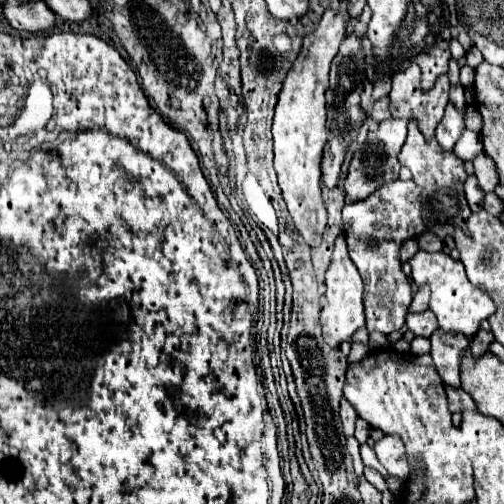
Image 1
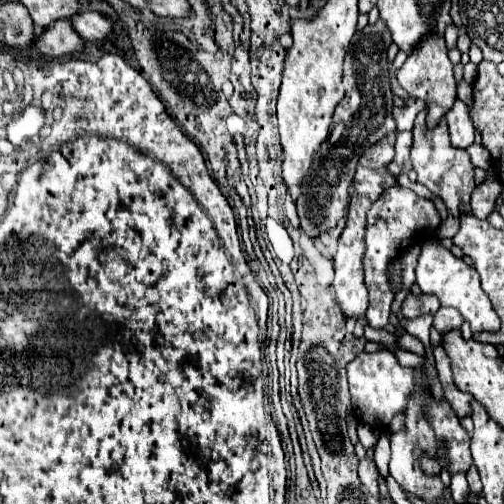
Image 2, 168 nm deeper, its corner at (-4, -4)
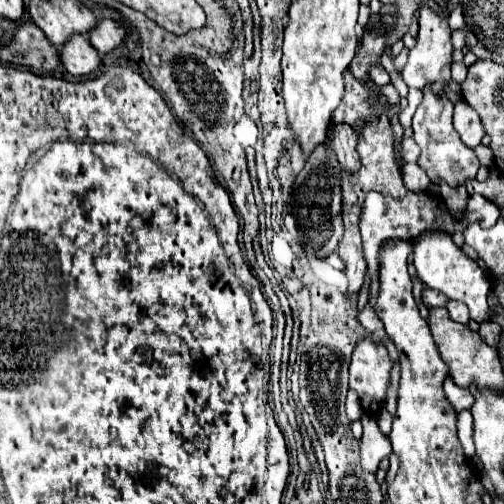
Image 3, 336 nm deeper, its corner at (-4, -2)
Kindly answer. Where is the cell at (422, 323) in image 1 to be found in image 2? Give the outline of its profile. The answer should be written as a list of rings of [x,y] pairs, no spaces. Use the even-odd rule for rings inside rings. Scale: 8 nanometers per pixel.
[[[440,307],[436,313],[434,313],[434,329],[440,333],[440,335],[446,335],[448,331],[454,331],[454,329],[460,329],[462,325],[462,317],[456,309],[452,307]]]

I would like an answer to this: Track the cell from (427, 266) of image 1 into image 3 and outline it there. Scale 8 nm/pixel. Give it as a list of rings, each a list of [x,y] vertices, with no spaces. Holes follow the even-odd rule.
[[[442,231],[422,233],[414,241],[414,267],[426,287],[436,289],[448,295],[450,299],[466,303],[470,309],[470,319],[474,319],[476,323],[482,323],[490,317],[490,307],[486,301],[488,291],[490,291],[490,279],[486,271],[482,271],[474,259],[470,259],[460,247],[454,245],[448,233],[442,233]]]

